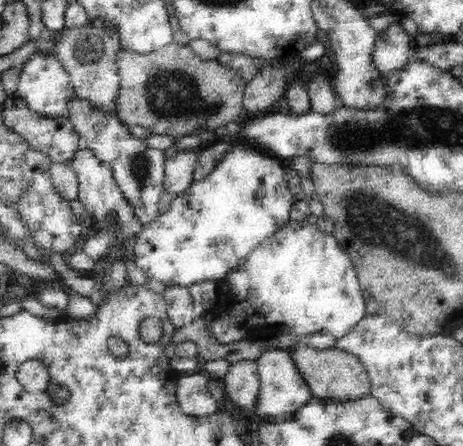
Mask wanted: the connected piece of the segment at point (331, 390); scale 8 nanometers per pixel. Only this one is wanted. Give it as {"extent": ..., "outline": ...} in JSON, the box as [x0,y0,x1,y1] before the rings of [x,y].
{"extent":[289,343,370,400],"outline":[[[299,343],[289,350],[290,361],[301,374],[302,381],[311,390],[312,397],[337,400],[353,400],[359,396],[370,395],[365,366],[353,354],[333,348],[315,348],[309,344]]]}

